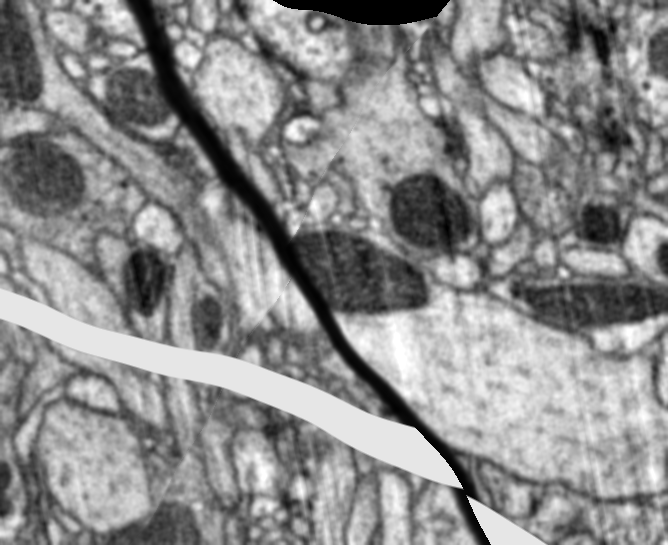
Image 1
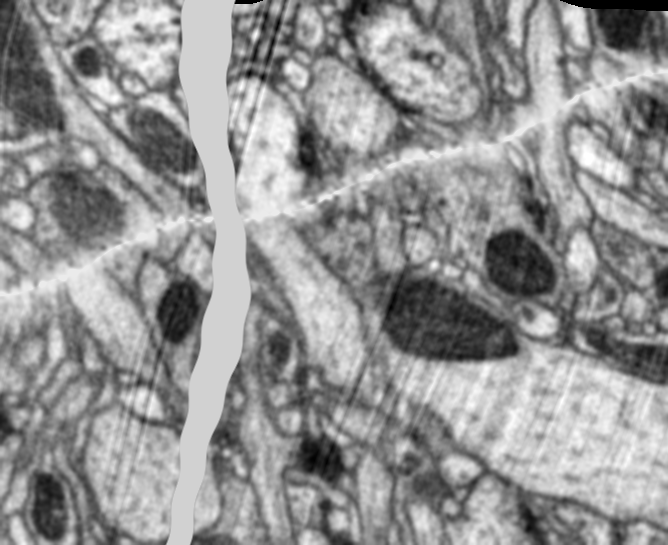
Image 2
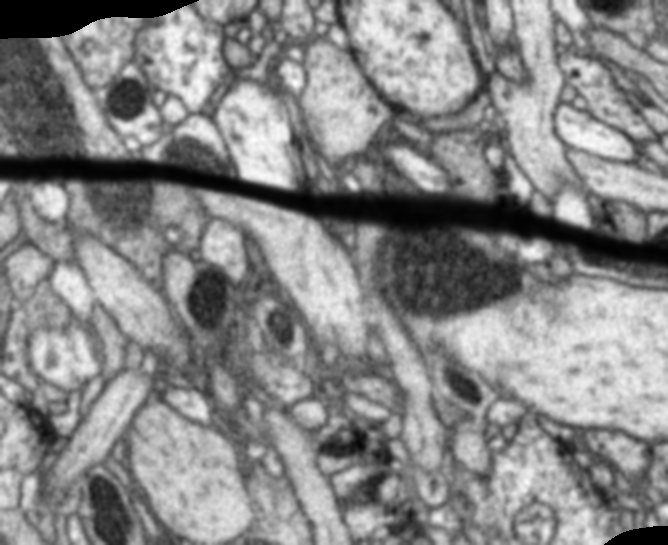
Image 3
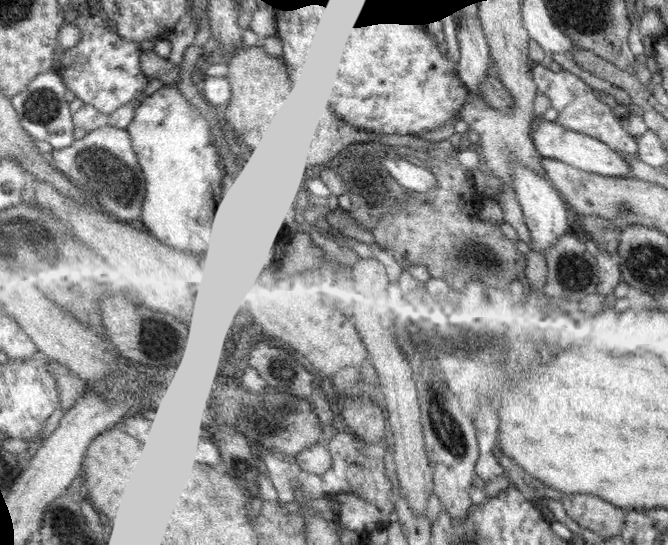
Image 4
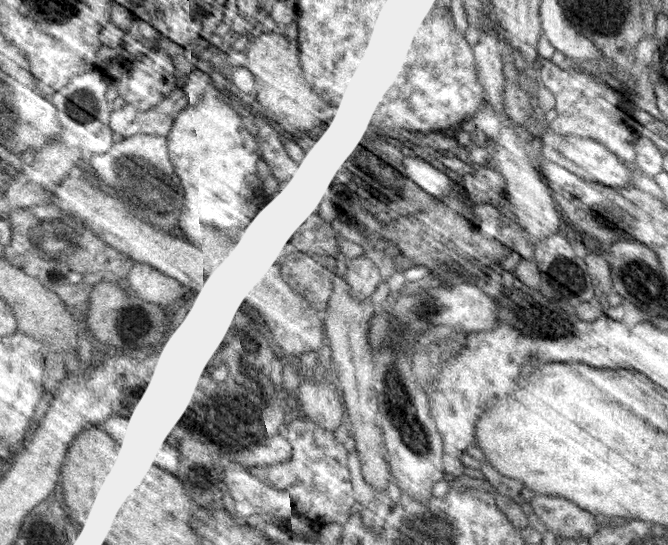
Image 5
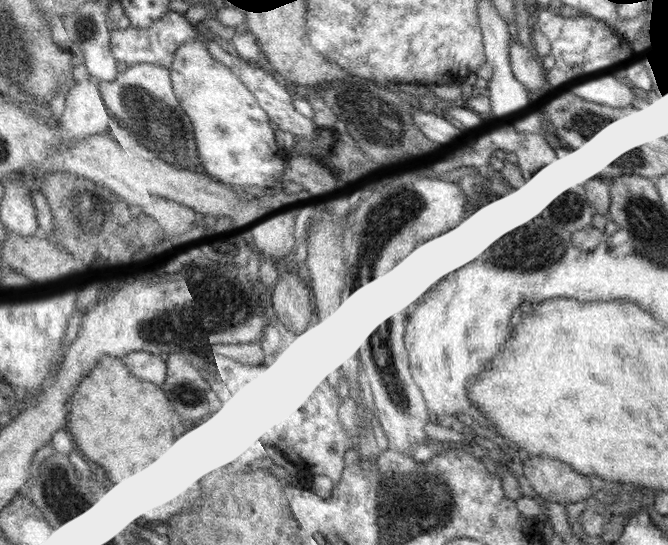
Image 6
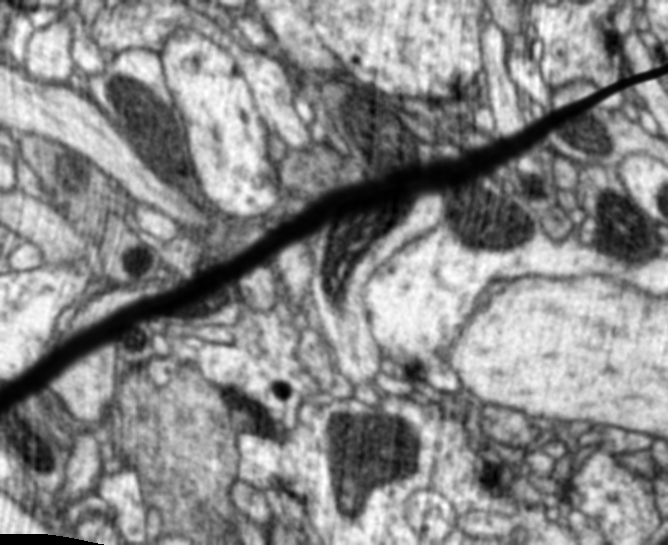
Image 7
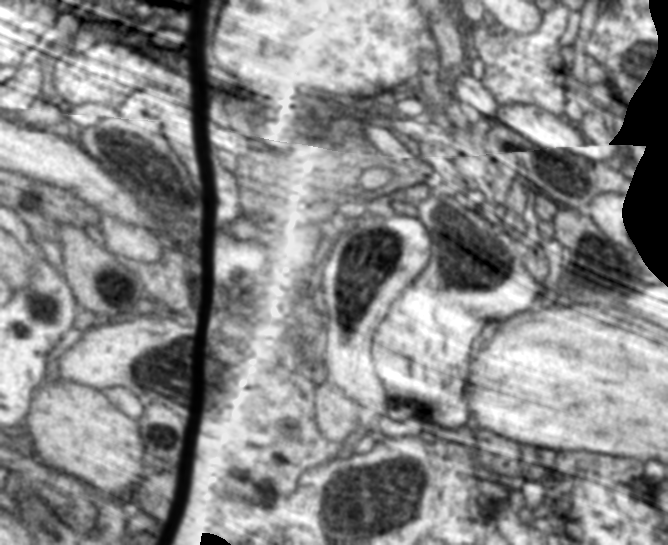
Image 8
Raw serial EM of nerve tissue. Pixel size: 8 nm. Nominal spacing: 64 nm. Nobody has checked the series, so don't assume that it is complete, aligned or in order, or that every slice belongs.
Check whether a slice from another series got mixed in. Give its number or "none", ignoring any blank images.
none

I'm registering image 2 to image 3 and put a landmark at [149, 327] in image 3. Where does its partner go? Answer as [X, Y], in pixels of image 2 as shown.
[114, 326]

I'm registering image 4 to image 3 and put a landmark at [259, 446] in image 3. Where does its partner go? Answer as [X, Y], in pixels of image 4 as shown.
[269, 487]

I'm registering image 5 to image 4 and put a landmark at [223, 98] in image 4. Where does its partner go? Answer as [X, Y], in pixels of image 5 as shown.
[247, 85]

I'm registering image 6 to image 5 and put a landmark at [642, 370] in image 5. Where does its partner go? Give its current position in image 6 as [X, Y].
[634, 304]

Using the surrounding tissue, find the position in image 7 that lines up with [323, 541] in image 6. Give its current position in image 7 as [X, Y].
[281, 485]

